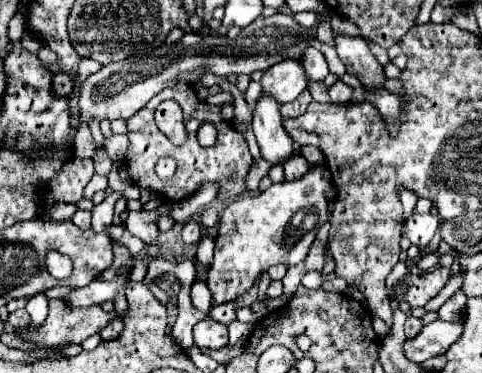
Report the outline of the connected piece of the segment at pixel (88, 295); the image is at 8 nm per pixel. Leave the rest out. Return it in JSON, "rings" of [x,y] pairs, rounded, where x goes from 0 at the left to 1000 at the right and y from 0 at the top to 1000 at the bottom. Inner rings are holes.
{"rings":[[[234,643],[234,708],[214,729],[214,740],[201,740],[180,772],[160,772],[139,794],[139,810],[147,820],[189,820],[189,815],[214,815],[234,810],[239,794],[259,777],[270,759],[270,724],[278,689],[261,662]]]}

